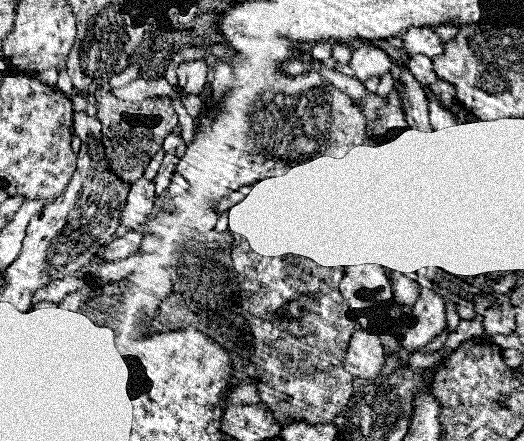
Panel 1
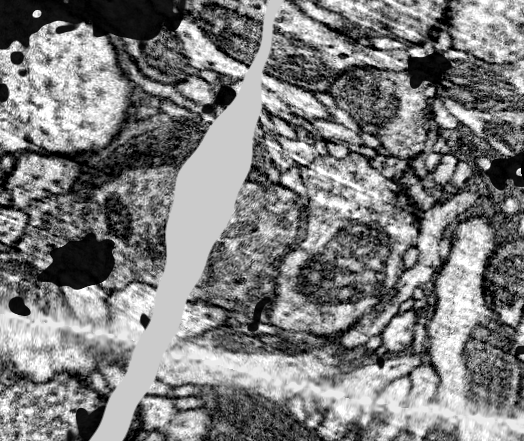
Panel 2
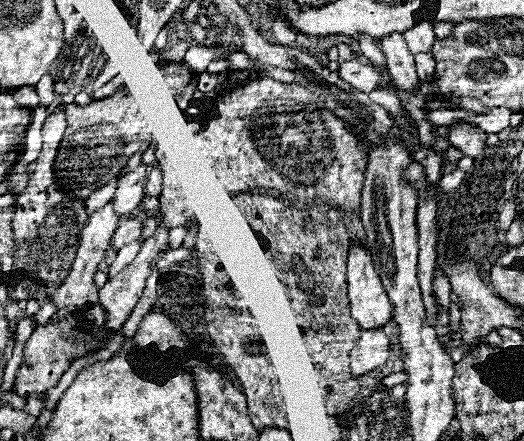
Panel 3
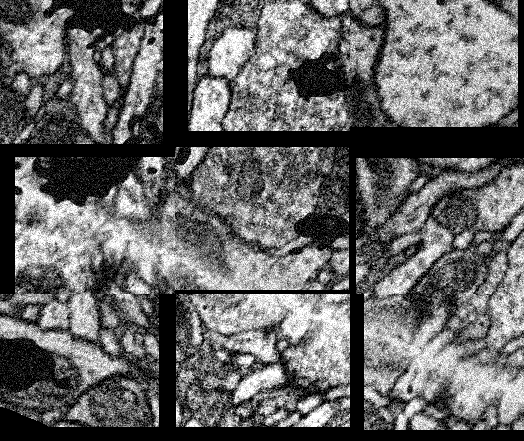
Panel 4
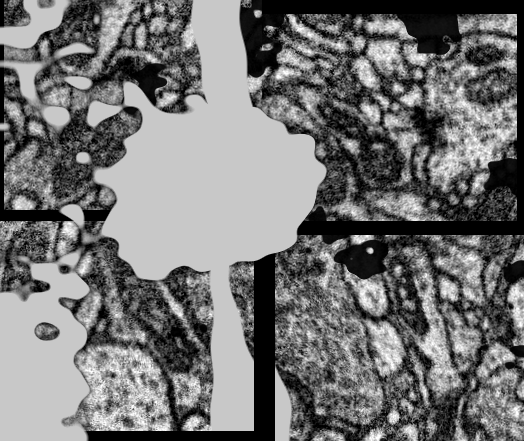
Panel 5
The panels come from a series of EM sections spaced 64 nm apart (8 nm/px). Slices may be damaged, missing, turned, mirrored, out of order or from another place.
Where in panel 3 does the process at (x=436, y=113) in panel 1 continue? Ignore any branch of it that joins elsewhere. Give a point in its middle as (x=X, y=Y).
(x=467, y=138)

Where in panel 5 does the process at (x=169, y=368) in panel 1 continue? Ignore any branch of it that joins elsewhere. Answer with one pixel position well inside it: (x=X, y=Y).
(x=106, y=422)

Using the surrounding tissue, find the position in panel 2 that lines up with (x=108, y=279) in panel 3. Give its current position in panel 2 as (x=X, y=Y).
(x=212, y=82)

